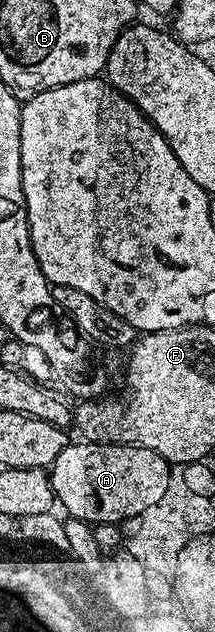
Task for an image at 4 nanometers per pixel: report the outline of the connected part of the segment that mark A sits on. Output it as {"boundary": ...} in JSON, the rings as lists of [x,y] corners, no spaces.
{"boundary":[[[70,442],[55,458],[48,469],[54,499],[66,507],[65,515],[85,520],[91,525],[116,524],[122,520],[133,521],[144,514],[144,510],[160,502],[172,479],[172,466],[160,454],[147,448],[135,448],[132,444],[92,444],[89,442]]]}

